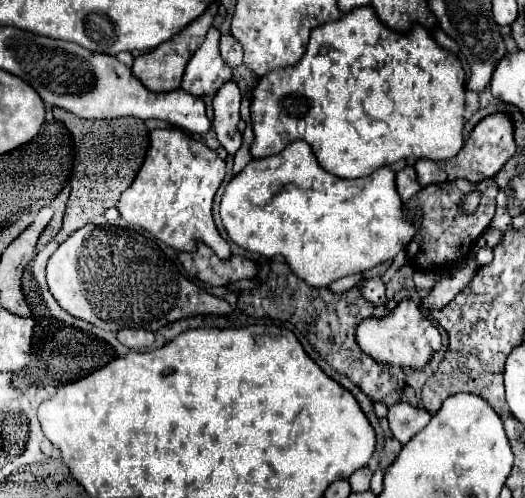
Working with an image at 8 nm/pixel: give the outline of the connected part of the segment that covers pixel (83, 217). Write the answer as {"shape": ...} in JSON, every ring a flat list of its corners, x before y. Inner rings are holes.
{"shape":[[52,108,54,118,60,120,74,138,76,158,72,168,72,192,68,198,64,226,56,234,56,242,64,242,72,232,92,222,96,216,104,214,110,206,116,206,120,194,134,182,144,154,148,150,148,128,136,118,116,118,116,120,80,120,62,108]]}

